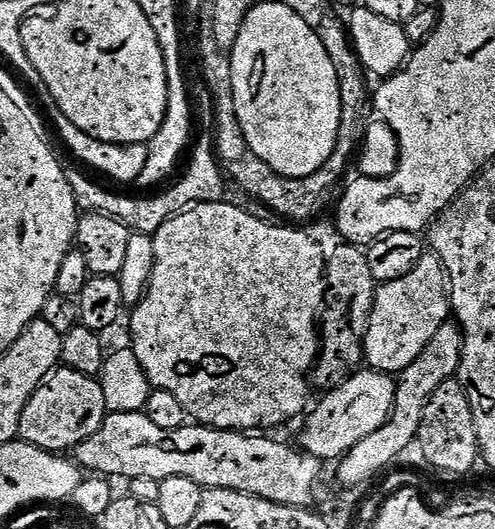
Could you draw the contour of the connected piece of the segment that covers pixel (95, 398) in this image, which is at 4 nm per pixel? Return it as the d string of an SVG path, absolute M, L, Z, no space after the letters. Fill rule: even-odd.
M57 368L45 378L34 396L30 396L22 412L18 438L19 441L37 446L39 450L72 452L78 444L82 444L90 436L94 436L98 428L102 428L108 413L103 390L93 375Z

